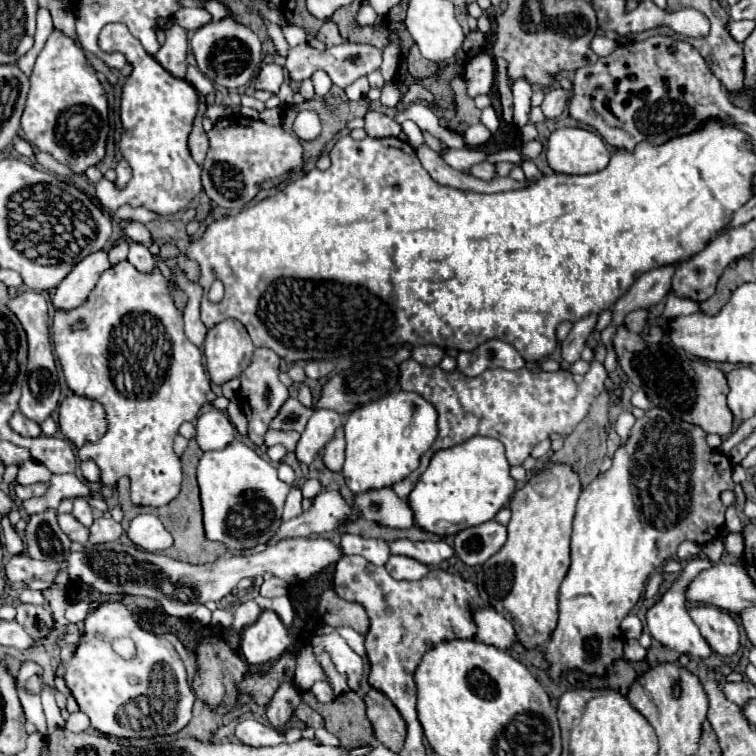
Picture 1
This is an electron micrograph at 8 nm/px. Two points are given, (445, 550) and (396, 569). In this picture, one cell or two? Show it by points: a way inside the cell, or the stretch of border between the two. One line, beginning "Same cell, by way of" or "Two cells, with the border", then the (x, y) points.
Two cells, with the border (391, 555), (408, 556), (408, 558), (414, 558), (414, 560), (418, 560), (418, 562), (422, 562), (422, 564), (425, 564), (430, 568)

